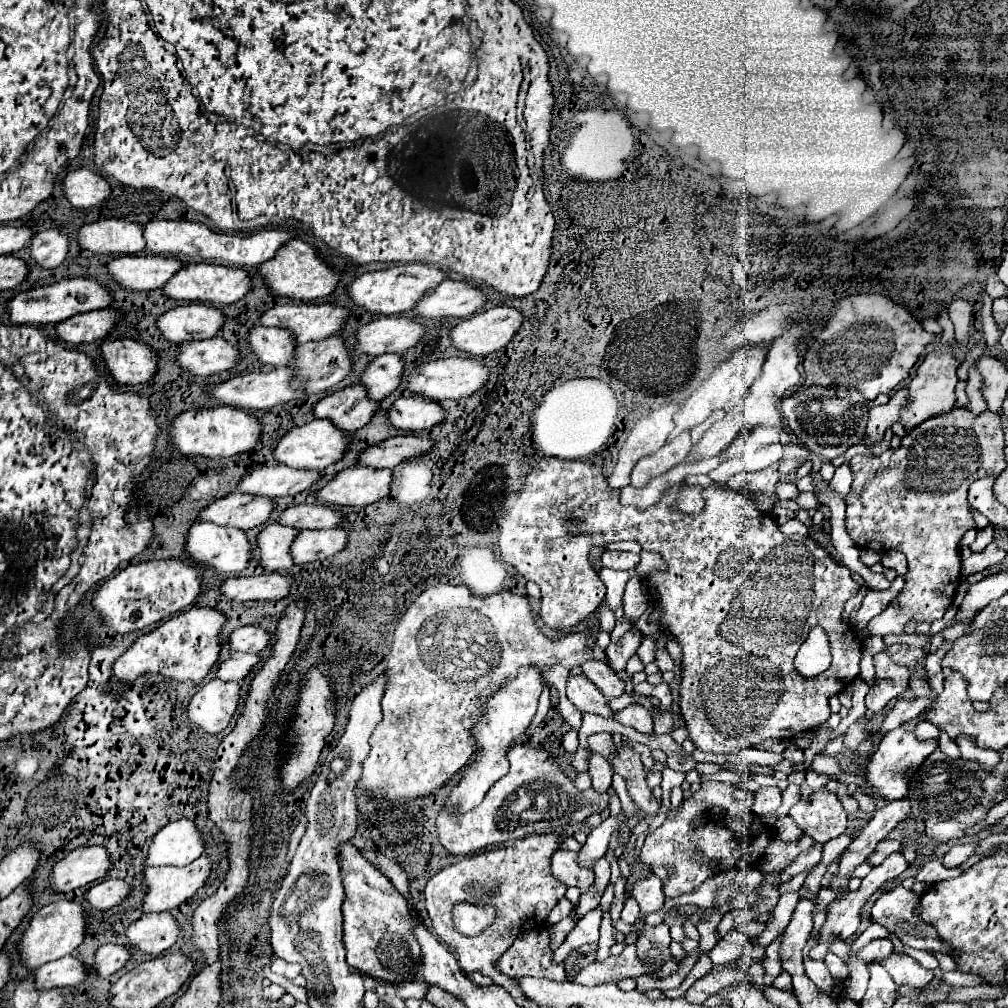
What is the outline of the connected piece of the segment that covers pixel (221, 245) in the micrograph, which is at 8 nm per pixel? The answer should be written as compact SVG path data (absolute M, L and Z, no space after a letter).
M159 220L159 222L149 222L145 224L145 240L147 240L147 254L157 254L157 256L199 256L203 260L211 262L221 262L229 266L259 266L279 252L281 246L285 246L289 240L295 236L283 230L261 230L253 236L235 236L235 234L219 234L213 232L207 224L197 224L197 222L187 222L187 220Z

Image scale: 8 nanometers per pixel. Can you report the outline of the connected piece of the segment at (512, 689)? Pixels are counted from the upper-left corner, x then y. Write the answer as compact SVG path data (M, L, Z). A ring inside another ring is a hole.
M521 668L519 676L515 680L507 682L499 692L495 692L489 698L487 714L479 718L479 724L473 730L473 734L477 734L477 750L473 754L475 762L465 772L461 782L457 786L453 786L451 794L447 796L447 802L445 802L447 810L457 806L459 814L463 814L463 810L471 810L473 806L479 806L479 802L485 798L487 790L491 788L491 784L507 774L507 770L509 770L507 758L505 758L507 750L529 728L529 724L537 712L537 702L539 702L541 692L543 692L543 682L541 682L539 670Z

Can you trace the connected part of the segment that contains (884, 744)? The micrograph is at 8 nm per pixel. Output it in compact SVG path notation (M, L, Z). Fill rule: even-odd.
M903 726L887 732L881 740L881 744L877 746L877 750L871 754L871 760L867 764L865 770L865 780L869 784L869 788L877 790L877 796L893 802L893 800L901 800L907 798L909 792L909 782L913 780L915 772L919 770L919 766L925 762L925 758L937 748L935 740L927 740L921 742L915 738L913 732L907 732Z

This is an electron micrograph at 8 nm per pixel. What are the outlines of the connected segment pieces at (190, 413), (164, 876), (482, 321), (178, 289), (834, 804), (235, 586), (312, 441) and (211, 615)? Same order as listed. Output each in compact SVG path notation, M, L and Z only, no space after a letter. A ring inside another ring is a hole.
M233 406L187 410L179 418L175 418L171 424L171 442L183 454L199 454L199 456L209 456L209 458L251 452L259 444L261 434L263 434L261 422L253 414L241 408L233 408Z
M207 854L199 856L197 860L193 860L191 864L177 868L177 866L157 866L157 868L145 868L145 880L147 880L147 894L145 894L145 902L143 902L143 912L165 912L165 910L173 910L177 908L181 902L189 900L201 886L205 886L205 882L209 880L211 874L211 860Z
M511 306L477 312L451 330L451 344L473 356L505 350L523 324L523 314Z
M187 264L167 286L163 288L165 296L185 302L203 302L203 304L233 304L245 298L251 292L251 276L243 268L229 268L217 264Z
M803 782L799 786L799 794L801 800L789 810L789 816L807 836L817 836L817 824L825 824L827 842L845 832L849 820L833 792L813 790Z
M263 572L253 576L229 578L223 582L221 592L231 600L283 600L289 596L295 584L293 576L285 576L279 572Z
M315 418L313 422L287 432L287 436L283 436L277 442L273 456L279 464L285 464L285 466L307 468L307 470L325 470L329 464L339 462L345 456L345 452L349 450L349 446L351 446L351 440L349 440L347 432L337 428L329 418L323 418L323 420Z
M191 608L181 612L155 628L149 634L143 634L117 662L115 662L115 676L129 684L137 680L141 674L157 672L177 682L201 682L217 662L221 654L221 628L227 616L215 608Z

